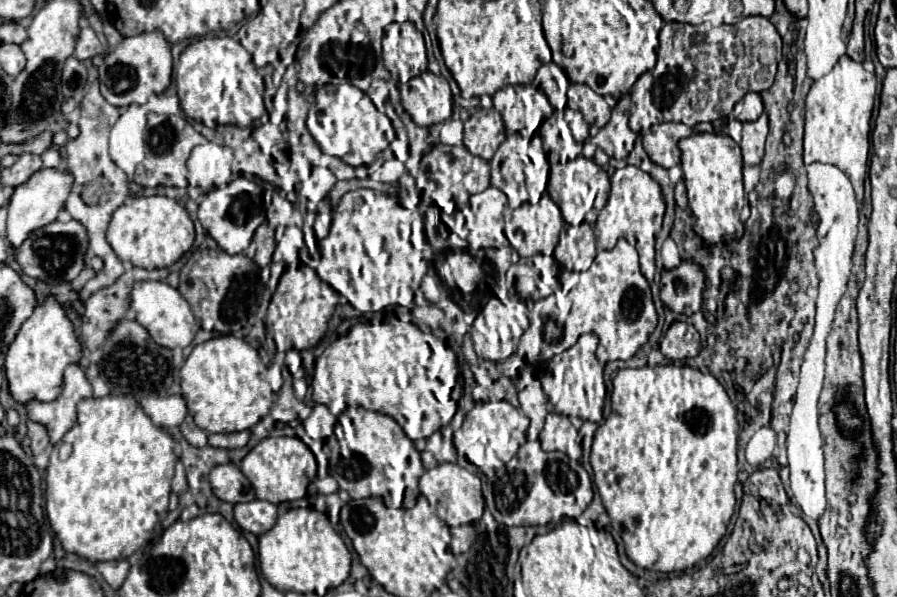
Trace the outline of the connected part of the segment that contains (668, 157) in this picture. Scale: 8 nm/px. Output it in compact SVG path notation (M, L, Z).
M674 122L658 124L658 126L652 126L648 132L644 132L644 150L654 164L672 168L680 164L680 154L682 154L678 148L680 138L686 138L692 134L694 130L688 128L686 124L674 124Z

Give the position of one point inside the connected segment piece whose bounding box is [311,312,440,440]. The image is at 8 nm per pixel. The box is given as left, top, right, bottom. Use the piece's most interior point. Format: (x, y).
(355, 364)

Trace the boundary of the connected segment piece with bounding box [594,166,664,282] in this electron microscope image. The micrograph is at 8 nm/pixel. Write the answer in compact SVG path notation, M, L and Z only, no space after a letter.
M624 166L620 170L614 170L614 174L610 176L610 184L610 198L606 206L600 210L594 226L596 246L598 250L612 250L616 240L624 236L630 244L636 246L640 254L640 270L646 276L646 280L652 282L656 272L655 238L662 228L664 217L662 190L658 182L654 182L654 178L650 178L650 174L646 174L644 170L638 170L638 166Z

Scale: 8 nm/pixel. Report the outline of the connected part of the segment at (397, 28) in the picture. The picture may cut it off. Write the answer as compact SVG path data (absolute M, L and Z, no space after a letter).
M393 22L384 30L384 62L404 84L428 68L424 37L413 23Z

